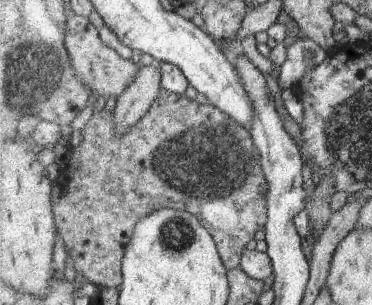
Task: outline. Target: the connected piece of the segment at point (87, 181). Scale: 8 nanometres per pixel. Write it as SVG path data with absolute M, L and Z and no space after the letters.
M161 89L157 98L153 101L149 112L128 132L124 135L117 136L115 126L115 115L113 111L101 110L88 120L85 125L85 129L82 131L84 138L80 146L75 148L68 147L64 158L59 164L59 168L63 170L63 184L67 184L66 188L61 189L61 195L54 203L54 213L56 216L56 223L58 226L58 232L61 234L66 248L73 254L74 268L77 272L81 272L89 282L94 283L98 289L113 288L114 286L121 286L124 276L122 271L122 260L126 255L127 245L131 242L134 235L135 227L139 222L147 215L159 212L159 208L189 208L191 212L195 212L202 223L210 229L214 236L215 242L218 244L223 262L230 271L231 269L238 269L242 266L242 258L249 251L247 246L255 240L255 234L259 230L266 230L266 224L268 223L268 192L269 184L260 164L260 160L253 159L253 153L255 152L254 138L251 130L243 128L241 123L238 123L232 116L229 116L226 112L223 112L220 108L217 108L211 102L205 102L204 104L198 104L194 100L190 100L185 95L176 95L172 92Z

